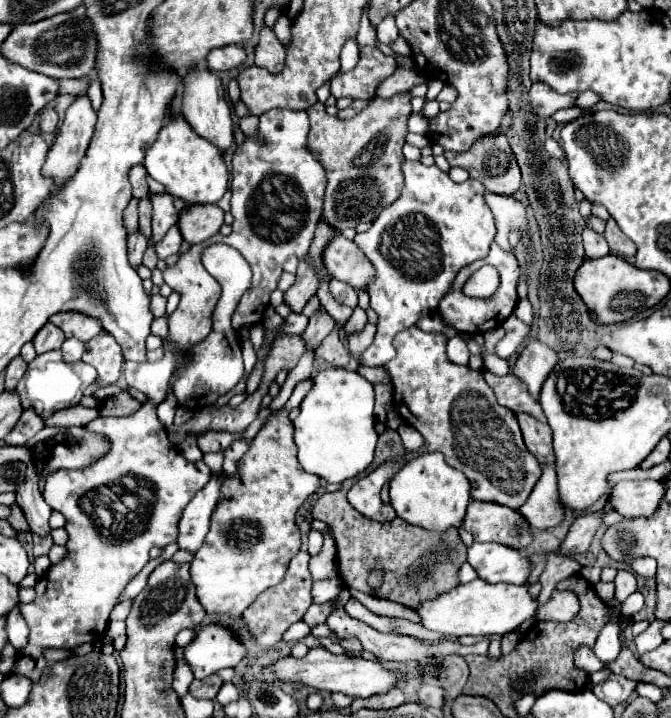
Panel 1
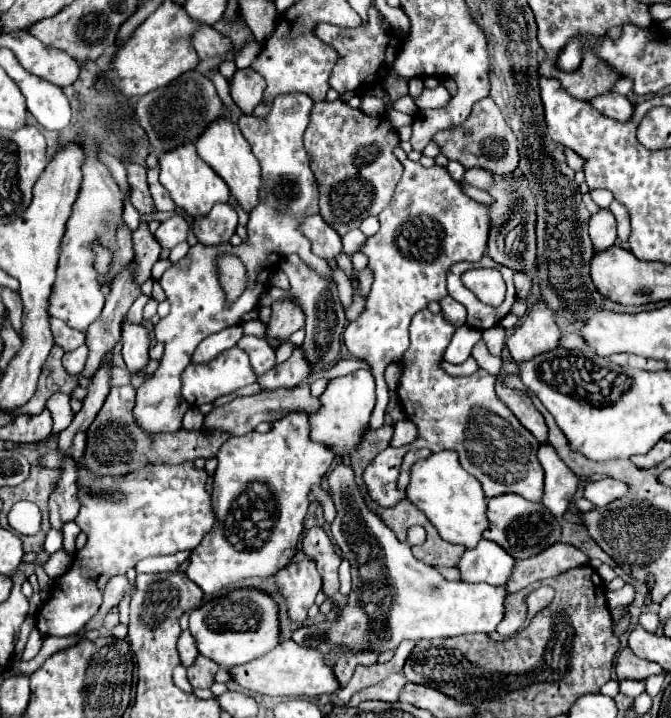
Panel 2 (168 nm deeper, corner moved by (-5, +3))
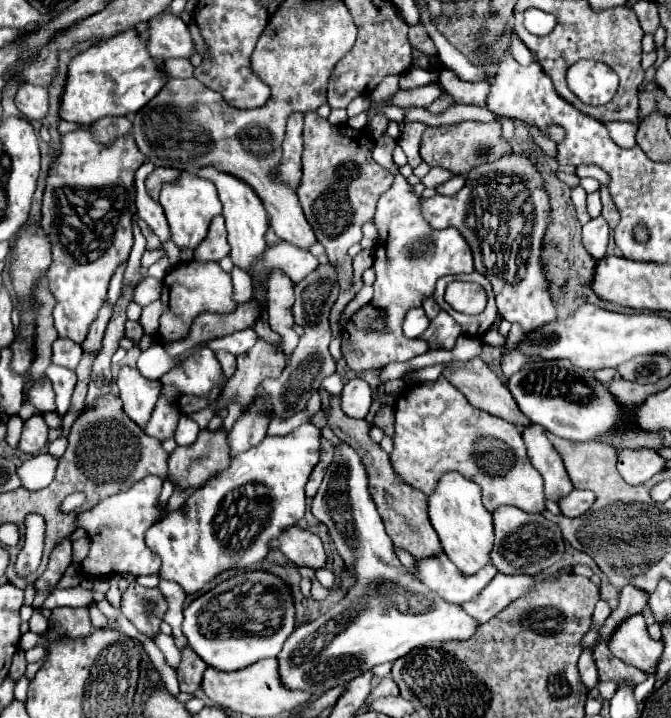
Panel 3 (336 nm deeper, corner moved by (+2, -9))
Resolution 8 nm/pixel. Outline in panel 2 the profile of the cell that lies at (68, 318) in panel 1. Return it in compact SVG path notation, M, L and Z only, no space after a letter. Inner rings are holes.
M87 154L87 160L83 164L83 182L79 188L79 196L73 204L73 214L67 222L67 232L61 244L57 280L53 284L53 294L49 300L49 314L53 318L63 320L67 326L79 332L85 332L89 324L97 320L105 304L99 276L97 270L93 268L93 260L95 260L93 242L105 244L107 248L115 244L119 218L123 216L123 200L125 200L125 192L117 186L107 166L99 158Z

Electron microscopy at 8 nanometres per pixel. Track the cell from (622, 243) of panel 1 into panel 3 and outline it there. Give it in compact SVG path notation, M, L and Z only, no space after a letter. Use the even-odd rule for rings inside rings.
M600 186L600 194L602 194L602 216L604 216L604 220L608 222L608 226L610 226L610 230L614 230L616 226L618 226L618 222L620 222L620 216L618 216L618 210L614 208L614 202L610 200L610 196L606 196L606 188L602 188Z

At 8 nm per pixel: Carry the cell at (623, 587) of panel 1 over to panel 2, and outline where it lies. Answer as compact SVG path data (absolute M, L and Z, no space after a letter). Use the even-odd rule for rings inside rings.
M625 584L621 590L617 592L607 592L607 602L609 608L617 608L617 606L627 606L633 600L633 586Z

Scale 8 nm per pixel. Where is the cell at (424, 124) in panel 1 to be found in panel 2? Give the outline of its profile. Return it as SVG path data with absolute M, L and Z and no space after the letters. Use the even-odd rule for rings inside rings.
M387 110L385 114L393 120L393 126L395 126L395 128L413 124L413 116L409 116L409 114L403 114L403 112L397 112L397 110Z

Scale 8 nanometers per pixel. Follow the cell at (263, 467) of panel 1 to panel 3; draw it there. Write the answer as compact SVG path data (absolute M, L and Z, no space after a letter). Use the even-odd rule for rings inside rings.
M302 424L288 436L266 436L258 446L234 456L228 468L186 500L186 512L170 512L146 532L146 544L162 558L160 578L178 582L186 594L200 594L218 574L262 562L270 552L270 540L304 516L304 486L320 460L320 448L320 430Z

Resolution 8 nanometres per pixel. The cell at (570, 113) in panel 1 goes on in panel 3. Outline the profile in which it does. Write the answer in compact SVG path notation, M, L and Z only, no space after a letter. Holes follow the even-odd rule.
M612 120L612 122L604 122L604 126L610 132L610 138L622 146L622 148L634 148L636 146L636 132L638 126L632 122L620 122L620 120Z

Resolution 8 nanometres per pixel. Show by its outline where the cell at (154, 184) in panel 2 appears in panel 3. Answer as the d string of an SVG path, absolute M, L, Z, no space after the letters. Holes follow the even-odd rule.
M154 168L154 172L146 178L146 190L148 190L150 198L158 200L162 184L168 182L168 180L174 180L174 176L178 176L178 170L172 170L172 168Z

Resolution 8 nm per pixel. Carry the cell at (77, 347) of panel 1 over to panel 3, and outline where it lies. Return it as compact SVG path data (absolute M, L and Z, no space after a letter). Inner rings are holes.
M50 364L50 368L46 370L46 376L52 380L54 390L56 390L56 406L58 406L56 410L60 414L66 414L66 410L70 406L72 390L76 386L76 374L72 370L68 370L68 368Z

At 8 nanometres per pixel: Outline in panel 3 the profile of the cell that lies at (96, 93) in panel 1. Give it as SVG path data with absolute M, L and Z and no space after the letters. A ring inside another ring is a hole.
M127 261L120 264L115 270L115 273L113 274L110 280L108 294L107 294L107 302L112 307L114 306L114 304L116 304L118 298L120 297L123 274L126 266L127 266Z

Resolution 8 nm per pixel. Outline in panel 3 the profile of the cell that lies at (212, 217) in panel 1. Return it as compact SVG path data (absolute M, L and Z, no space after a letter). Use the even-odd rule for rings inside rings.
M216 216L210 222L206 238L198 244L194 252L196 262L218 262L224 256L230 254L230 244L226 240L226 226L224 226L224 216Z

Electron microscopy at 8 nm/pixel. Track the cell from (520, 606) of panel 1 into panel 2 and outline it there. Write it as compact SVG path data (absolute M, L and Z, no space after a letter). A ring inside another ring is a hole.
M337 464L327 474L327 482L337 508L331 536L341 548L341 556L351 564L353 588L347 596L347 606L333 620L325 618L297 628L291 636L293 642L317 648L333 668L337 662L333 648L341 644L351 652L385 652L395 650L401 640L495 632L505 614L503 600L507 592L503 586L449 582L433 566L419 562L411 552L411 544L397 540L395 532L367 506L351 464ZM389 570L393 570L393 586L387 584Z

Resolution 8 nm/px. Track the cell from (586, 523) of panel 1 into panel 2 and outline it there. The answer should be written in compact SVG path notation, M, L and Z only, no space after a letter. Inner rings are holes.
M553 544L549 550L529 558L529 560L517 560L513 566L513 572L509 576L509 582L505 584L505 590L509 594L519 592L527 588L533 582L559 576L561 572L567 572L573 566L587 564L587 556L569 544Z

